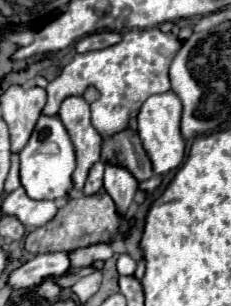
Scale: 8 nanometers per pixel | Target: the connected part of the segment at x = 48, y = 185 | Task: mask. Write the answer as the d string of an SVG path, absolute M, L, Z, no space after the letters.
M41 115L29 143L19 153L19 157L21 157L21 185L25 187L31 199L57 199L59 201L59 199L69 197L69 191L73 189L71 173L75 171L75 149L71 145L71 139L61 119Z

